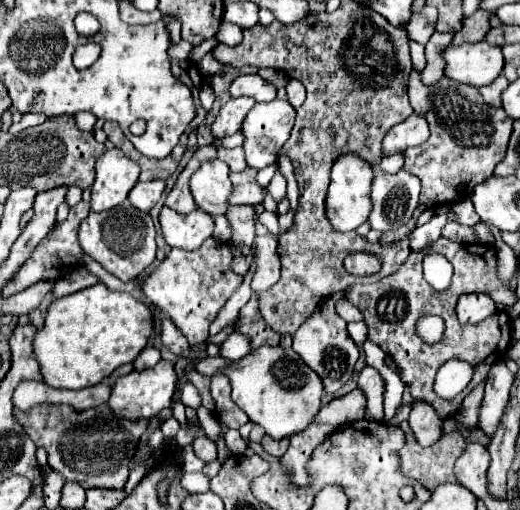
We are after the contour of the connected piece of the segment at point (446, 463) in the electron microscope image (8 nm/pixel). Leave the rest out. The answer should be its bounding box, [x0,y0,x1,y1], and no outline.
[399,421,467,492]

